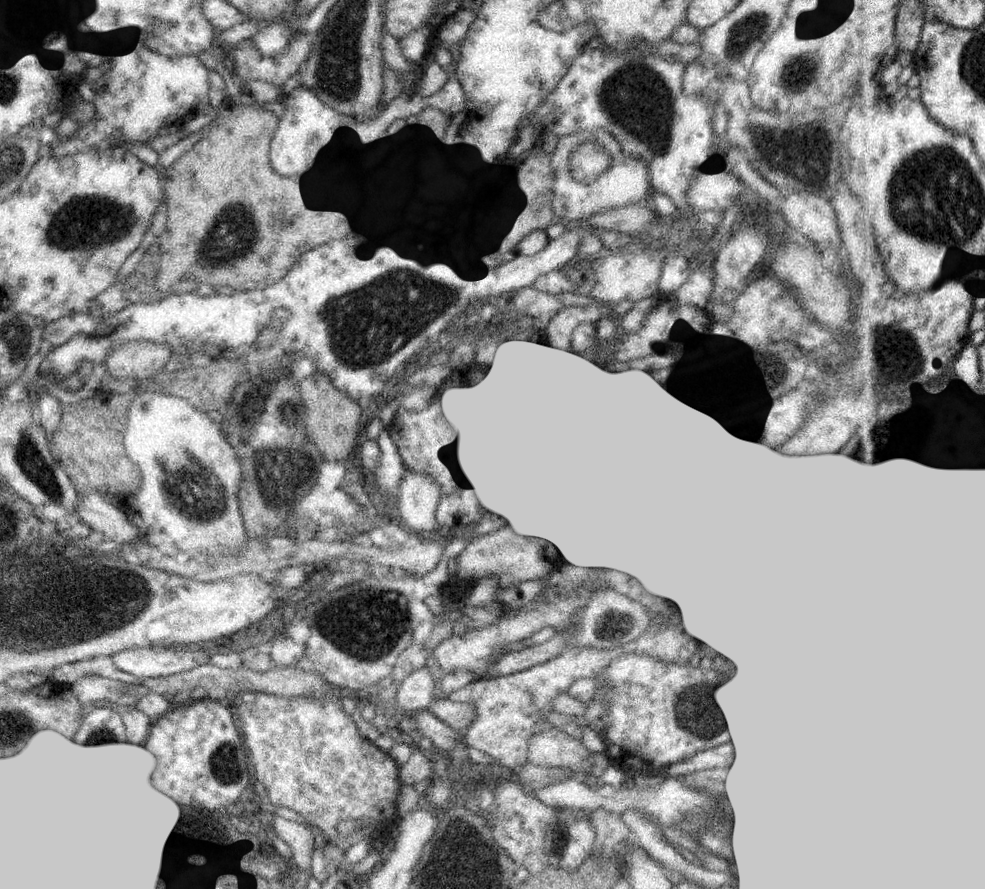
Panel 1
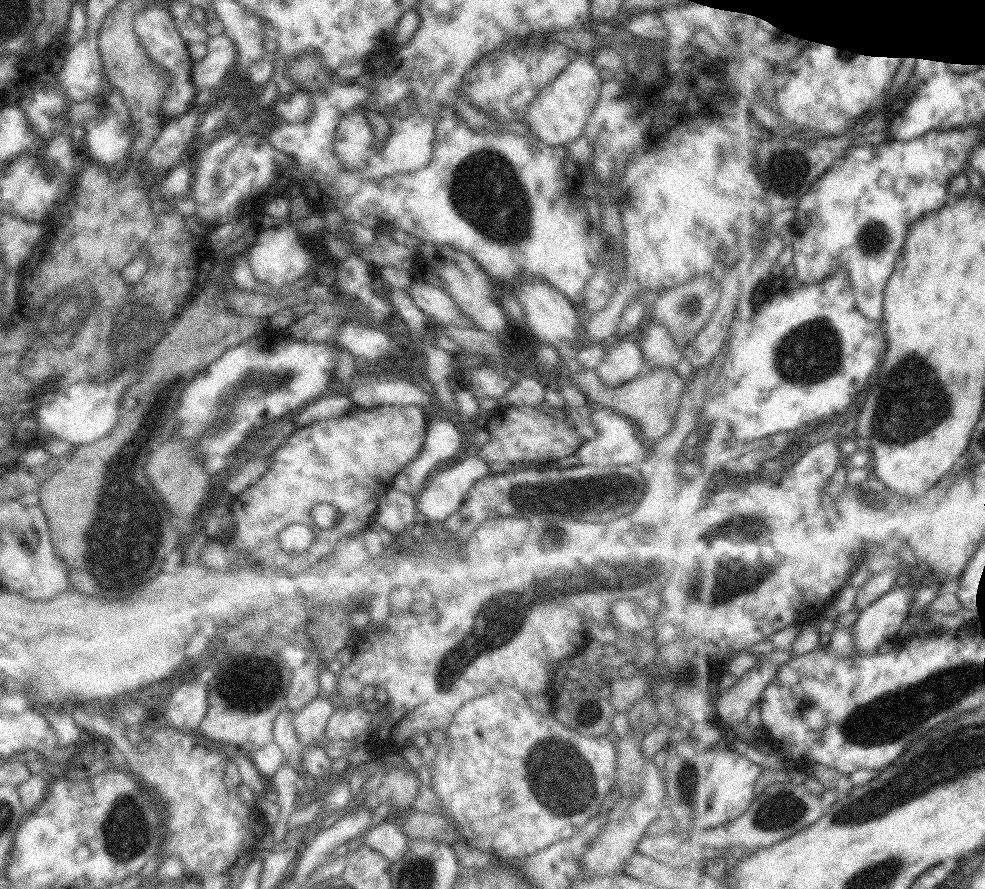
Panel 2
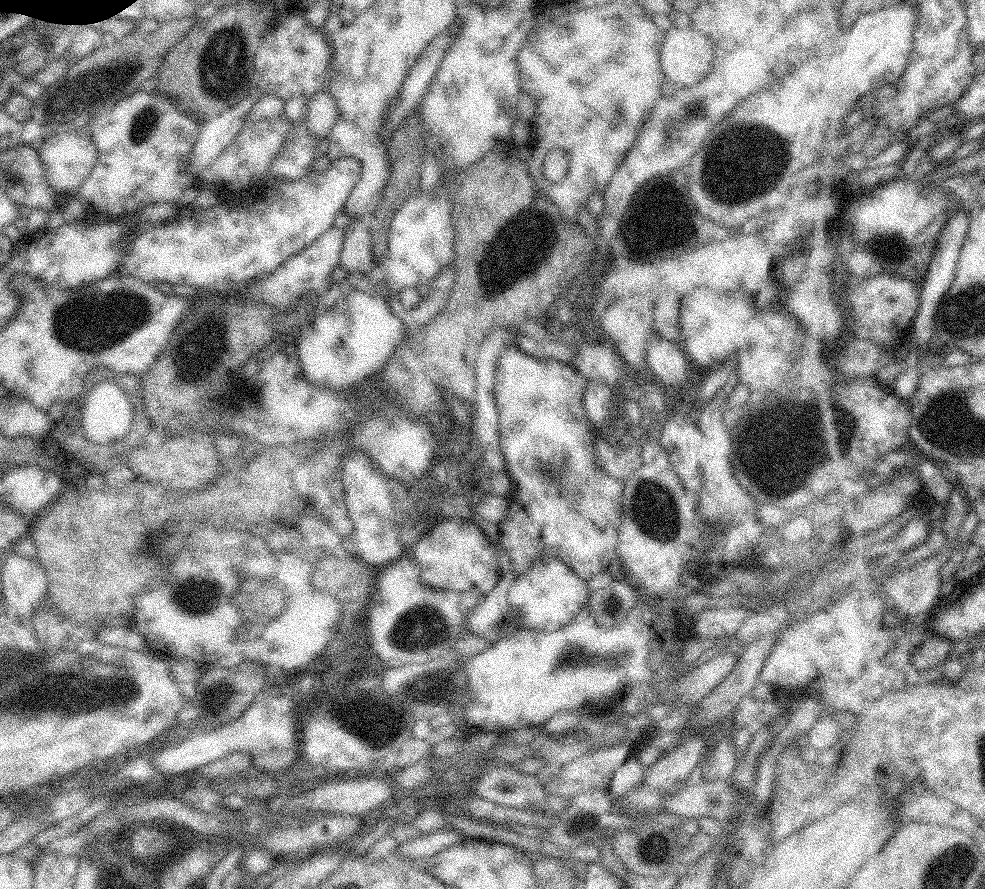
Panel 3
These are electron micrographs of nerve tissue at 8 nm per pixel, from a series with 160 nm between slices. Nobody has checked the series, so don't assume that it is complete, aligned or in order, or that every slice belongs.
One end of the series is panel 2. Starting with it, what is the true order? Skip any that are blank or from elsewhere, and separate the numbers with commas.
2, 1, 3

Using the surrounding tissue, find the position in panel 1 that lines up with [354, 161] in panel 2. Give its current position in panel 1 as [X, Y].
[493, 80]

